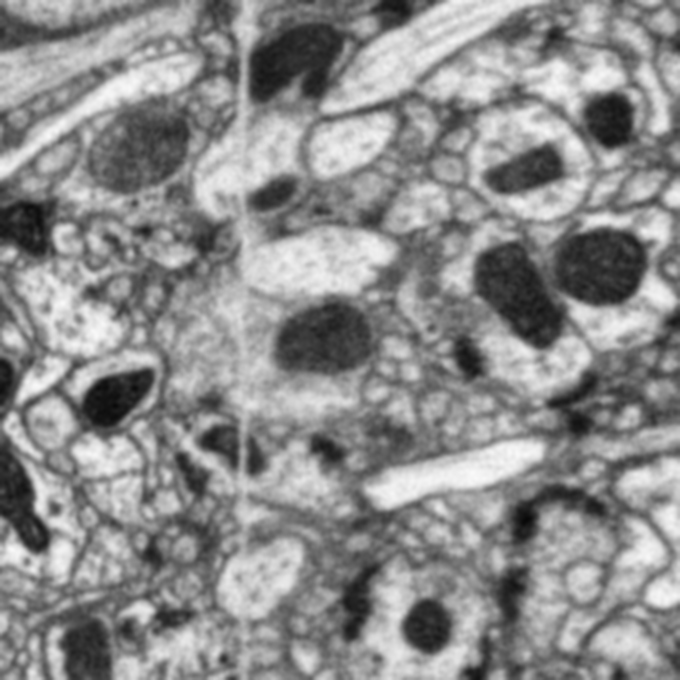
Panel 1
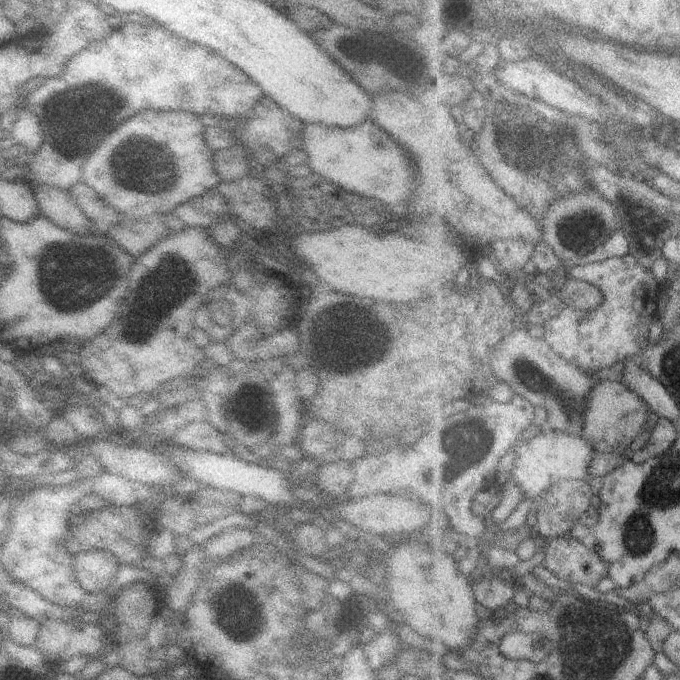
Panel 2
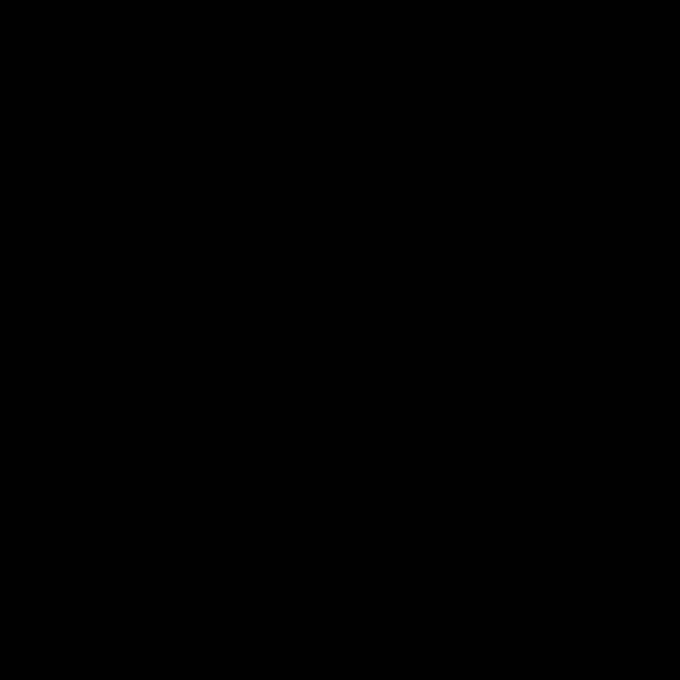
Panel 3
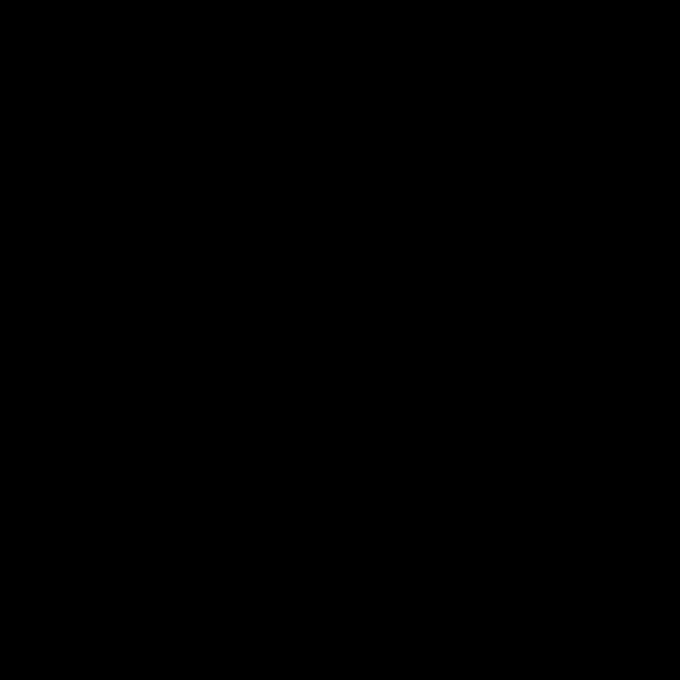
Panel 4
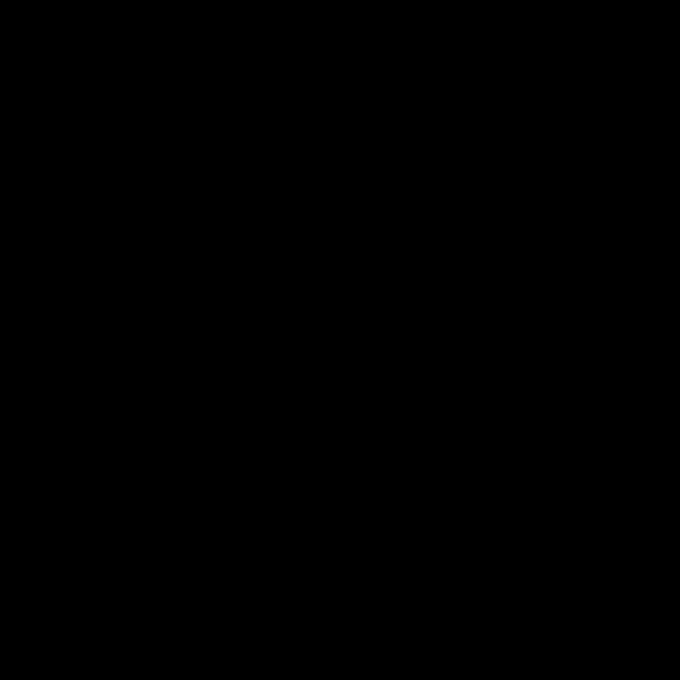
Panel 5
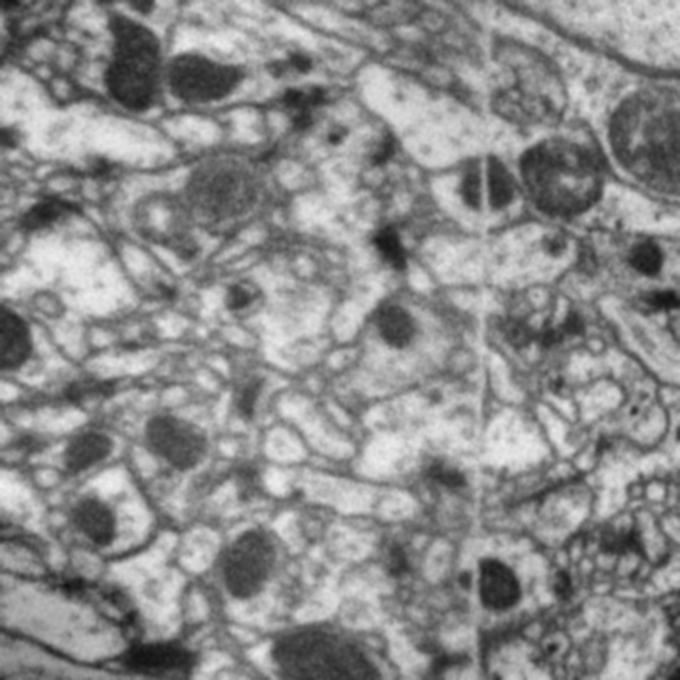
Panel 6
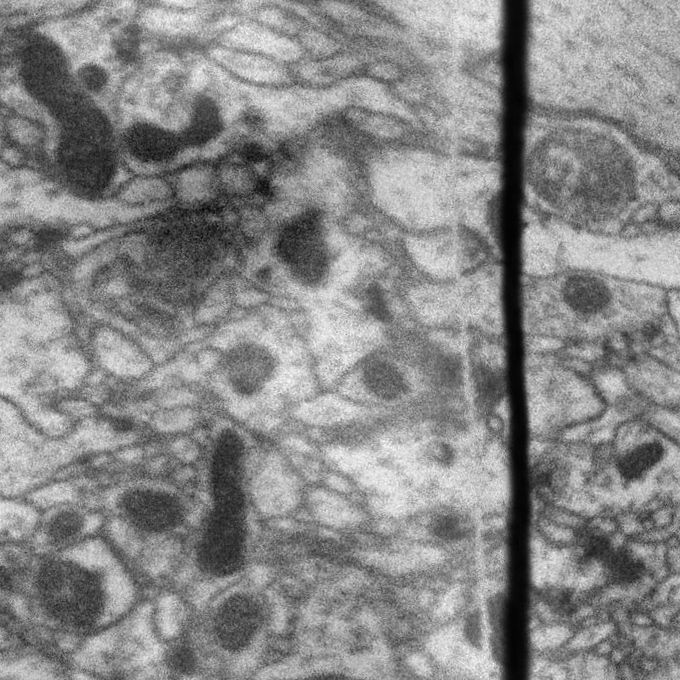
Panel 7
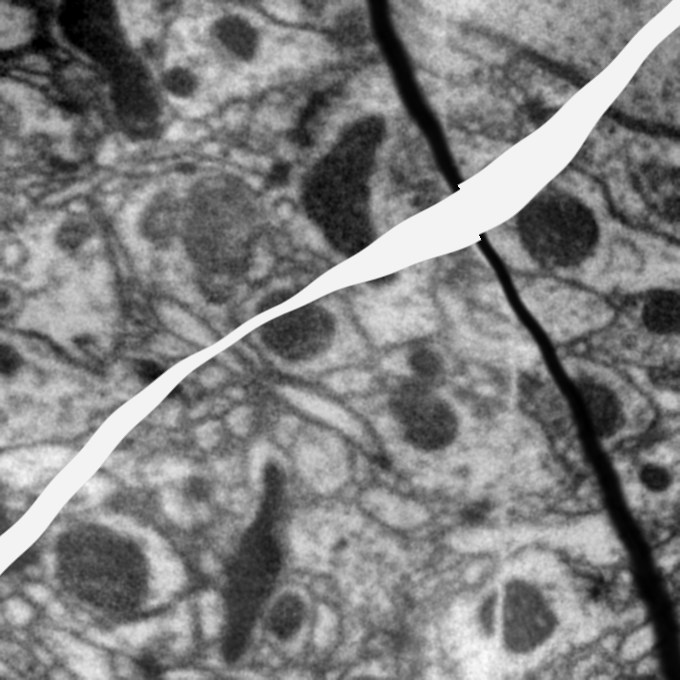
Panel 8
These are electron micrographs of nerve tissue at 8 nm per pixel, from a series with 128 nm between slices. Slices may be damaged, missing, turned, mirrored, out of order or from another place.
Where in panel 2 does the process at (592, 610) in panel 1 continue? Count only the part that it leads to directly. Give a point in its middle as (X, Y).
(35, 554)

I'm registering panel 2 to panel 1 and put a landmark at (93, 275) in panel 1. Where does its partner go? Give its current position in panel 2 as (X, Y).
(586, 275)

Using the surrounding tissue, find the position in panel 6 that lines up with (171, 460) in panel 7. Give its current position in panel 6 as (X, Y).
(200, 395)

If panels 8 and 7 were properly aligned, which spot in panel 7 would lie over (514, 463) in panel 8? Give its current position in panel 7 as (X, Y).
(480, 478)

